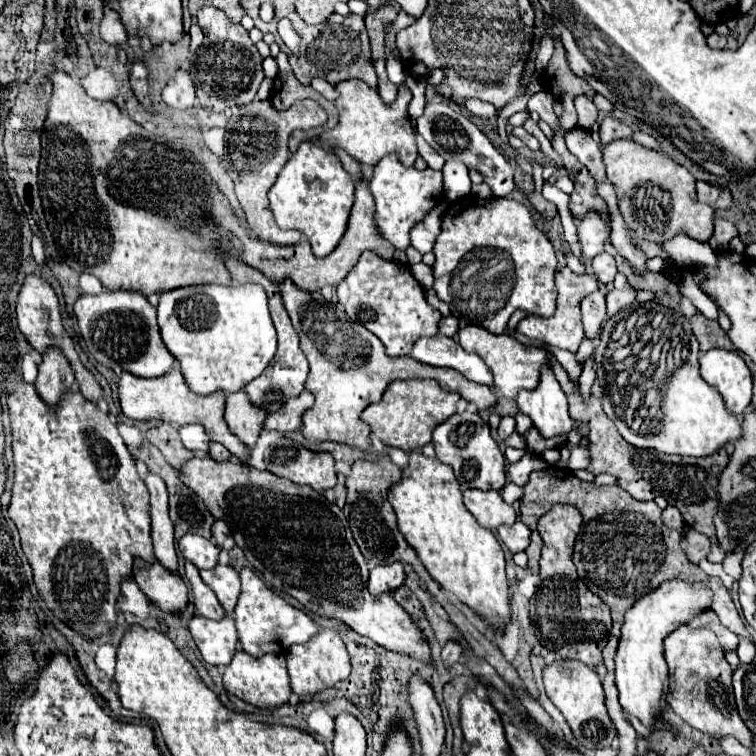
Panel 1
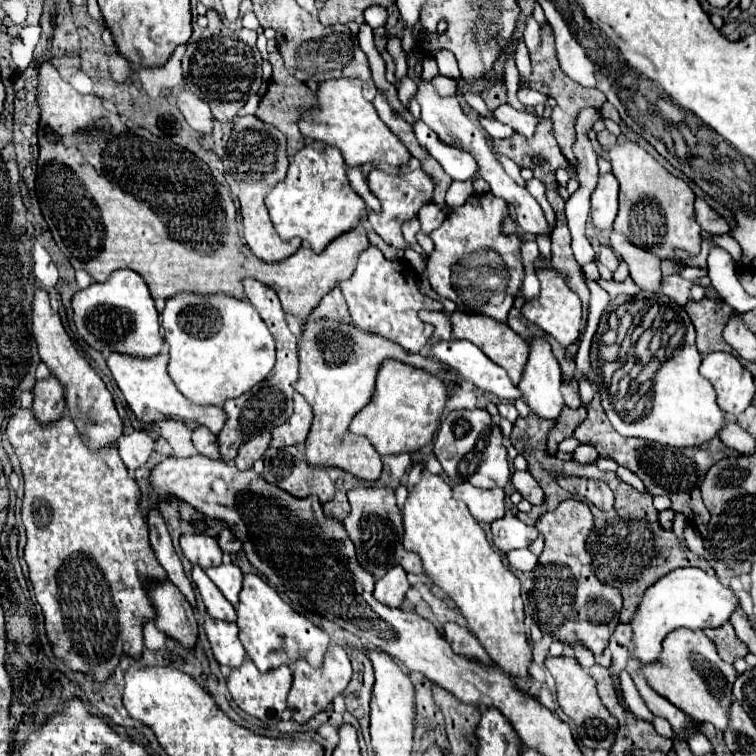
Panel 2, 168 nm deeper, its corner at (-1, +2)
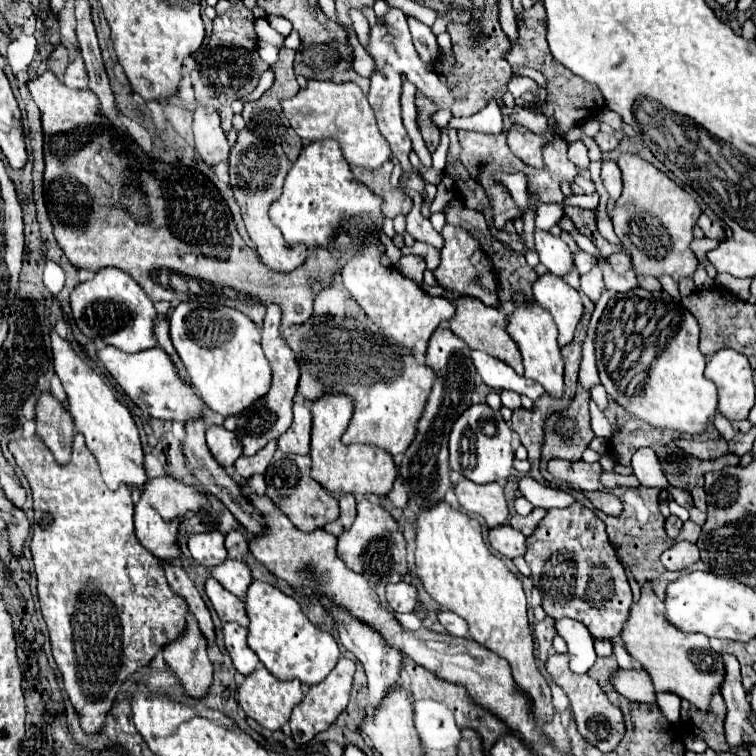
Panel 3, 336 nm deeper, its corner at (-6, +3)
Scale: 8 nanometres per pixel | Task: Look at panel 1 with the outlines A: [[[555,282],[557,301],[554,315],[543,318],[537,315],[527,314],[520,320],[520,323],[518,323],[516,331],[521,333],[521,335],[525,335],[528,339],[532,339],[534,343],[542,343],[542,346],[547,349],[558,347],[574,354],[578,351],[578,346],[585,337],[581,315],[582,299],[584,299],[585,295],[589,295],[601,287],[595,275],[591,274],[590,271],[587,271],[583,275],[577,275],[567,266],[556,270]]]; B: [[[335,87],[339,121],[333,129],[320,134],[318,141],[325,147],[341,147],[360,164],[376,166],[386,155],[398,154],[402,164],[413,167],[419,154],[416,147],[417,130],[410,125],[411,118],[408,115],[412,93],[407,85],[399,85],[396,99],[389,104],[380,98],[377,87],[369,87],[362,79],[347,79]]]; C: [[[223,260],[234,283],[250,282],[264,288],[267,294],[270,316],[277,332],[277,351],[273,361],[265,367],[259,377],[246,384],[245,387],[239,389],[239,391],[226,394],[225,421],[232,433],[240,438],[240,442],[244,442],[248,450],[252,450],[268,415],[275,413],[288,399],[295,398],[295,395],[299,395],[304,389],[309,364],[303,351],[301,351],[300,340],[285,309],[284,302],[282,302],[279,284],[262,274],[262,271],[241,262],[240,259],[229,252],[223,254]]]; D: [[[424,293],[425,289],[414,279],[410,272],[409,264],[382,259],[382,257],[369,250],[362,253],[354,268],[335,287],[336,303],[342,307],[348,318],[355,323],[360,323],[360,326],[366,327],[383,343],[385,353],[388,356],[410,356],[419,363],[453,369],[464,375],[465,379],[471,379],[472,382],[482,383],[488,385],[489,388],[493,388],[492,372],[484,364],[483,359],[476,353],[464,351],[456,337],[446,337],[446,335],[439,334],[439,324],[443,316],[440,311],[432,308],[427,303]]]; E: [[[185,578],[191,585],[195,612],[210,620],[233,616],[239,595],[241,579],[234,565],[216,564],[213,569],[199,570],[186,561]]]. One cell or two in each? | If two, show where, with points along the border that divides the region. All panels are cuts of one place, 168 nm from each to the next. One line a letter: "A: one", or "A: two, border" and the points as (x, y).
A: one
B: one
C: two, border (243, 388), (248, 398), (254, 404), (259, 405), (269, 413)
D: two, border (438, 334), (421, 336), (411, 346), (409, 355)
E: two, border (199, 570), (199, 577), (215, 594), (225, 614)

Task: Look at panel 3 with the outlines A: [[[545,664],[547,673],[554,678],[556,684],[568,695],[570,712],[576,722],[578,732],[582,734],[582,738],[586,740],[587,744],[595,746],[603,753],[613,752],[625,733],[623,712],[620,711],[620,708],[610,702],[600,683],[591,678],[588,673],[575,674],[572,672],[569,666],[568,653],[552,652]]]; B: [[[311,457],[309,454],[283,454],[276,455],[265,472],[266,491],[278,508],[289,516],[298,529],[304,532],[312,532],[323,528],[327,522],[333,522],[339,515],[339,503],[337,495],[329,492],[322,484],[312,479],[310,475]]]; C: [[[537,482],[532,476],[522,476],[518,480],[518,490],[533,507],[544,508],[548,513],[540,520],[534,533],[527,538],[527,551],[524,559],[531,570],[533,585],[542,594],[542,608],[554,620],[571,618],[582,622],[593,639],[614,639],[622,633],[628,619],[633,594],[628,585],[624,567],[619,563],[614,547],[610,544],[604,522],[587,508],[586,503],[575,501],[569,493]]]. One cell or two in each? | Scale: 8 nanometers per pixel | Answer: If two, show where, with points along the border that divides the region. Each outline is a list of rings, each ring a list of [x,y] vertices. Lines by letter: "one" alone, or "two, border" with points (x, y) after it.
A: one
B: one
C: two, border (575, 501), (561, 508), (547, 510)

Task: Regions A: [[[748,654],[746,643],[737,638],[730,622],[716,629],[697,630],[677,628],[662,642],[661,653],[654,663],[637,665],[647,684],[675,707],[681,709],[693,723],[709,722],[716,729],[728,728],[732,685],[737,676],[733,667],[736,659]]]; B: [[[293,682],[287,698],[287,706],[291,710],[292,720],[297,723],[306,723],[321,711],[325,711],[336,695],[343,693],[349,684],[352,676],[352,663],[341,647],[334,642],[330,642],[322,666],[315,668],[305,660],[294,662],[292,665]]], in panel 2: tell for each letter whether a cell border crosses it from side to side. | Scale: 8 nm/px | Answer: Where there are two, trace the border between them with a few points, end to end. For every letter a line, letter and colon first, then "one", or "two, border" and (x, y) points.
A: two, border (704, 630), (704, 633), (713, 642), (716, 652), (726, 662), (732, 664)
B: one

